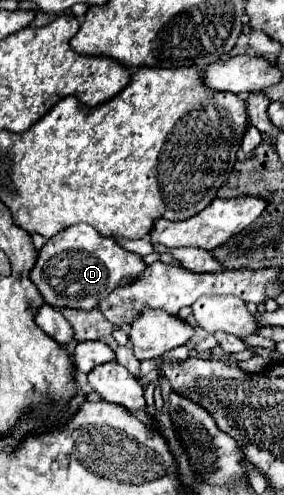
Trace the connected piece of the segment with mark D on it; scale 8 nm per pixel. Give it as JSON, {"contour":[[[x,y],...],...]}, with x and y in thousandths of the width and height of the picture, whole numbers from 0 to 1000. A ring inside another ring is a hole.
{"contour":[[[268,453],[204,469],[141,505],[106,566],[141,586],[162,614],[190,622],[282,622],[331,626],[408,578],[458,574],[514,541],[500,517],[437,505],[394,481],[352,477],[310,453]]]}

